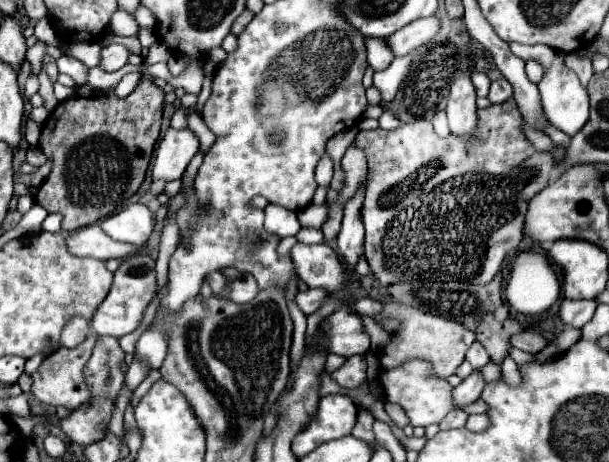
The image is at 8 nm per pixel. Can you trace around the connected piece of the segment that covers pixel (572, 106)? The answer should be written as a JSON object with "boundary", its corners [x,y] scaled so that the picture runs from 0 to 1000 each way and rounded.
{"boundary":[[[839,91],[836,102],[844,119],[860,132],[878,130],[893,141],[897,158],[893,158],[890,175],[883,180],[883,193],[890,206],[890,236],[897,240],[897,253],[910,275],[916,275],[920,284],[926,284],[936,297],[946,292],[966,262],[966,197],[962,197],[962,188],[956,188],[949,162],[943,154],[929,149],[926,115],[910,110],[897,97],[869,100]]]}

